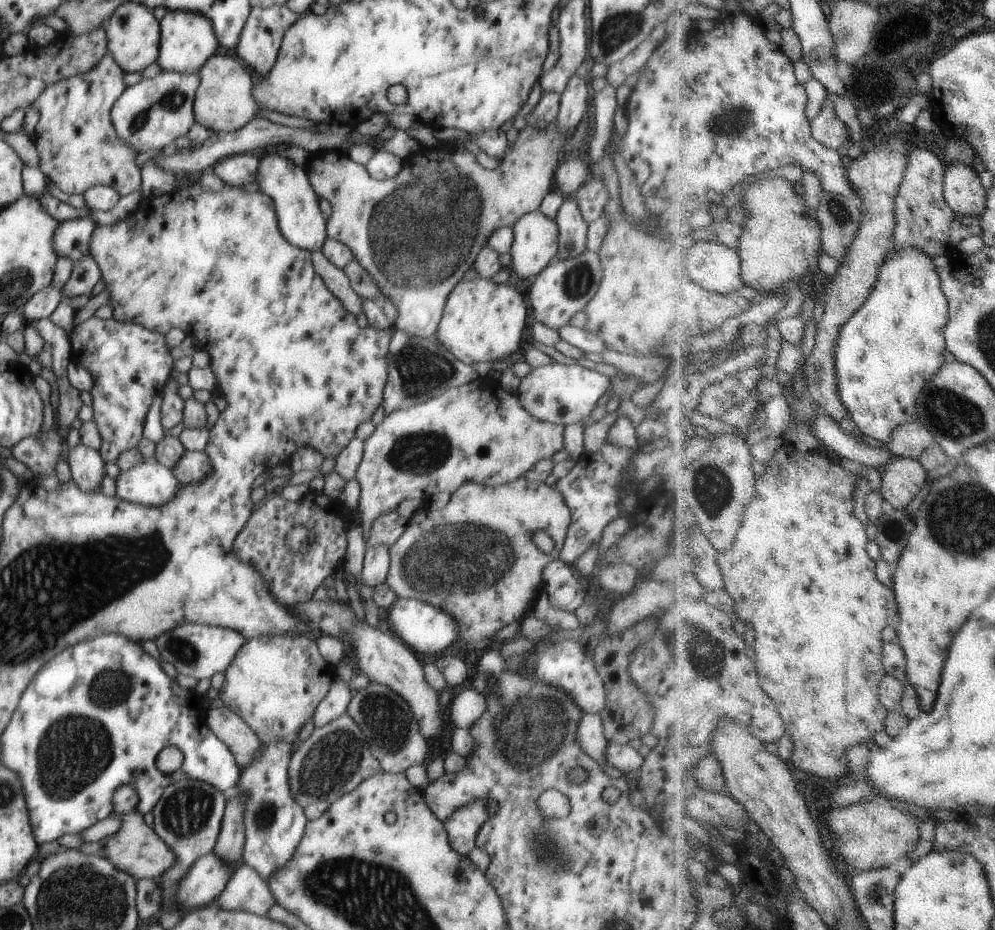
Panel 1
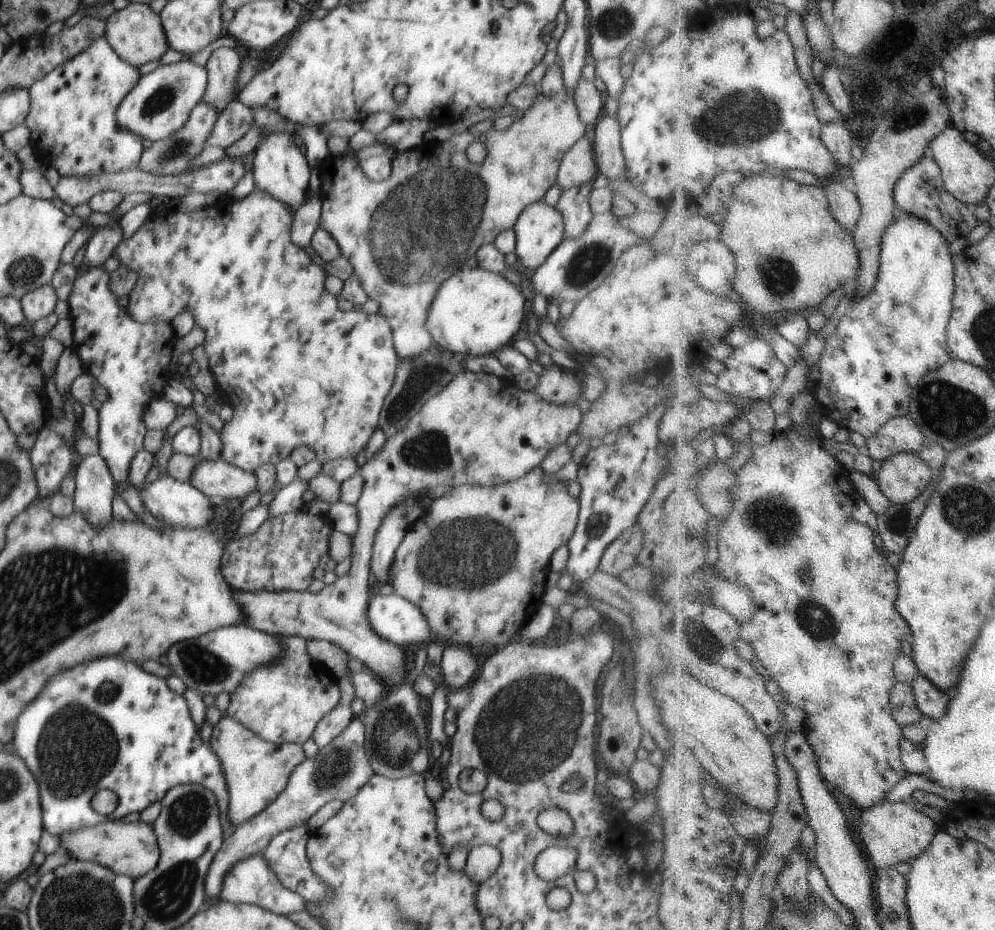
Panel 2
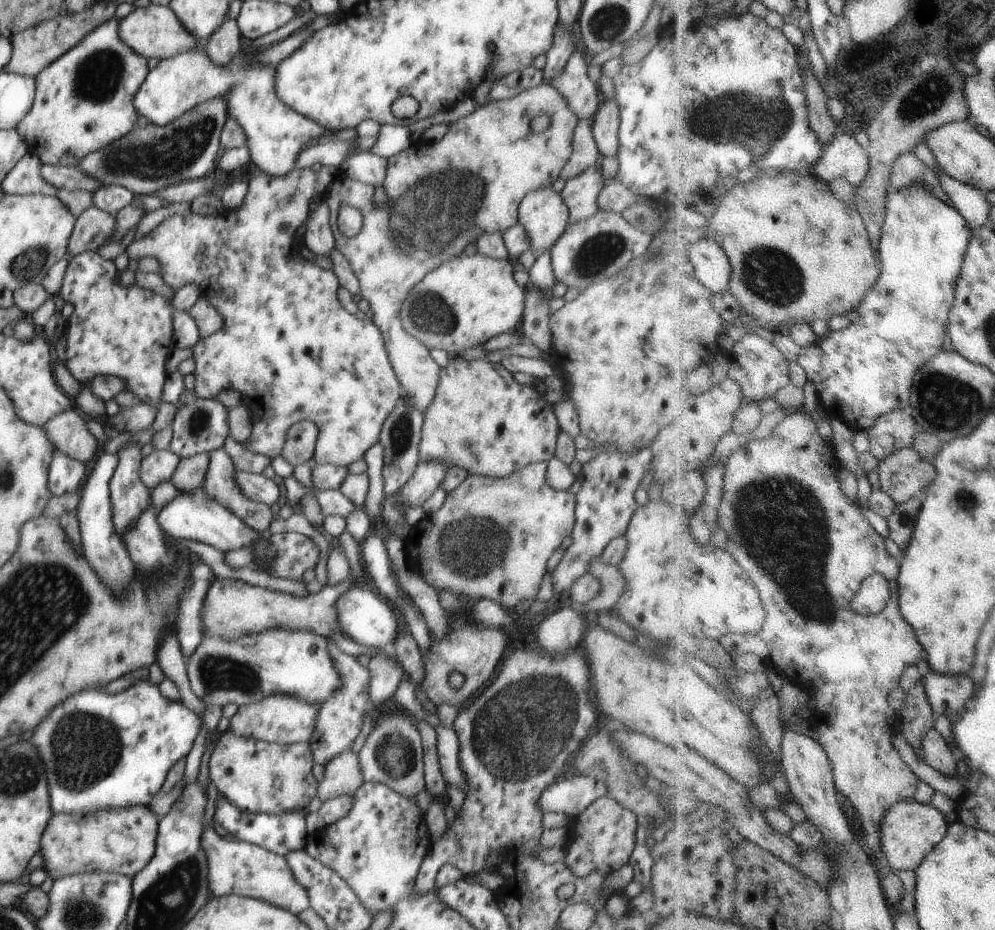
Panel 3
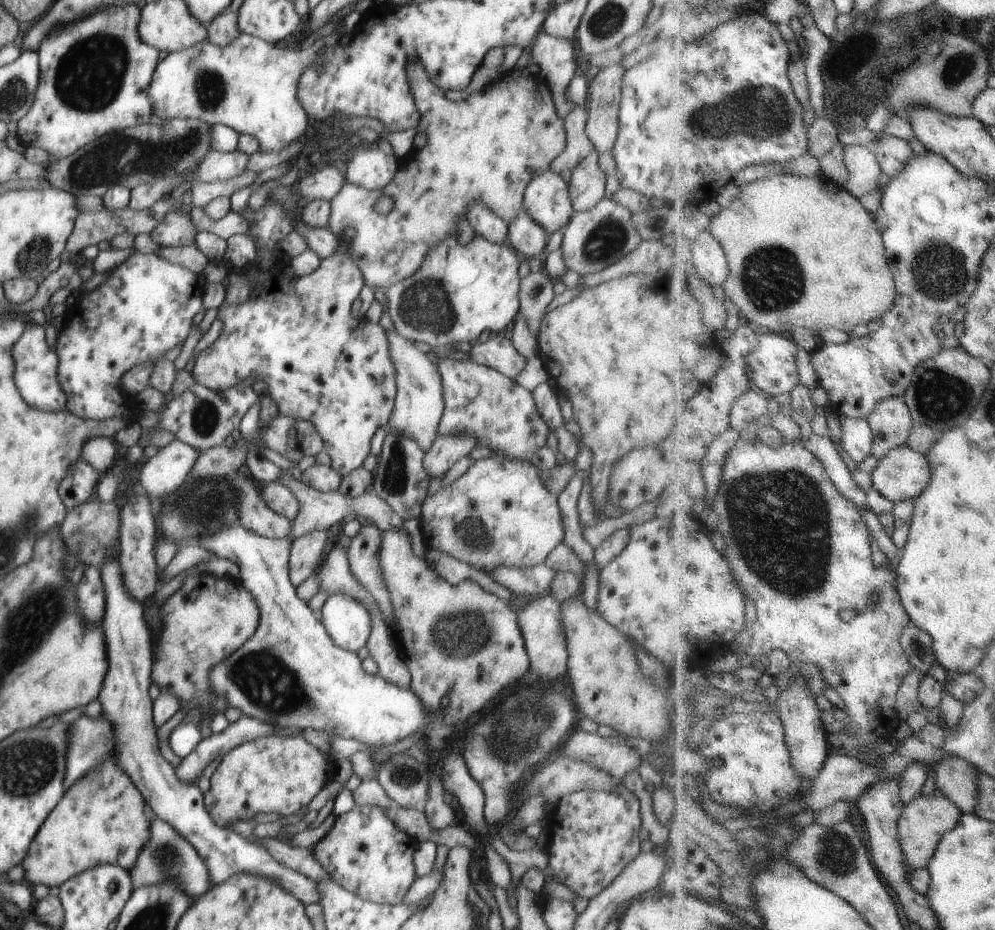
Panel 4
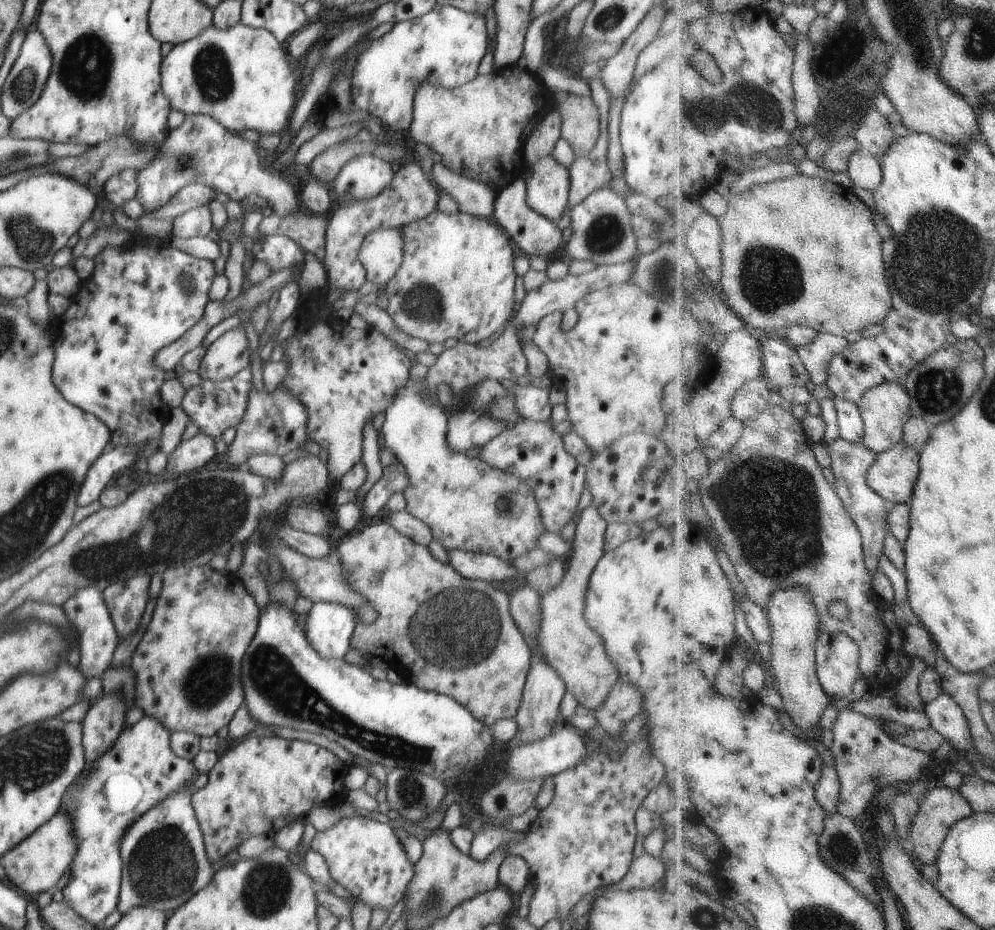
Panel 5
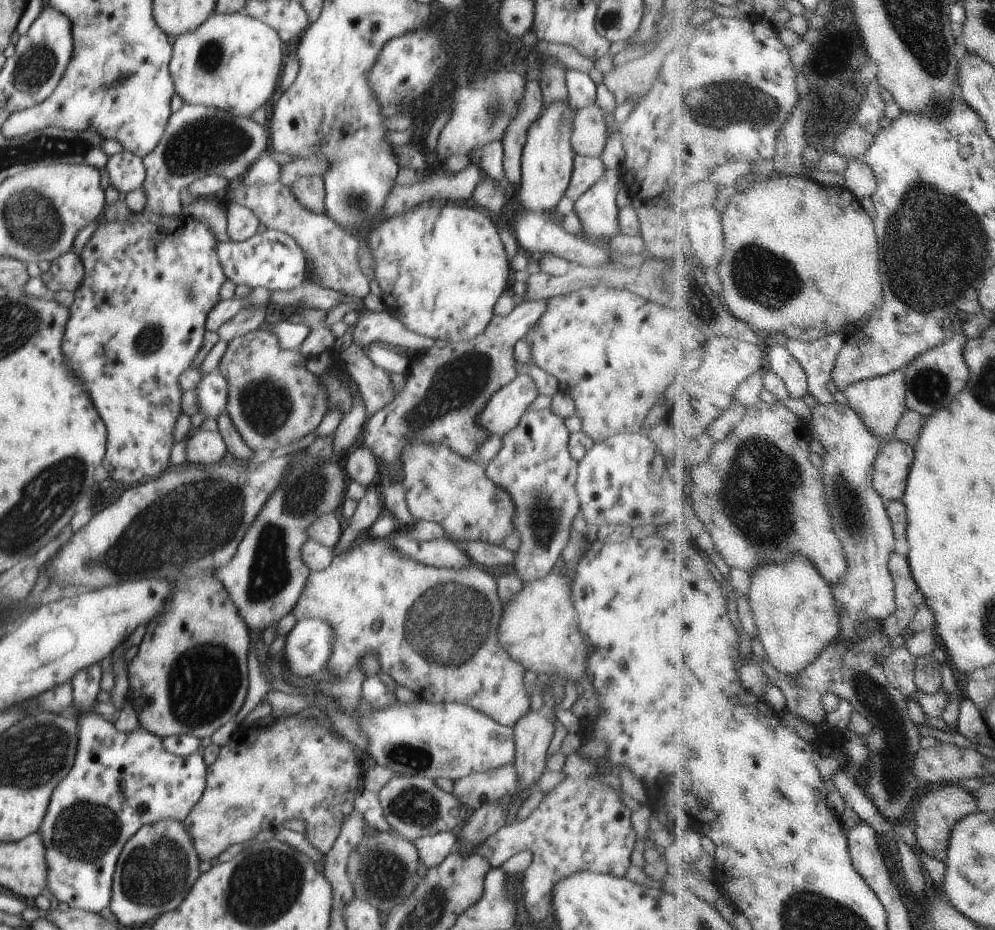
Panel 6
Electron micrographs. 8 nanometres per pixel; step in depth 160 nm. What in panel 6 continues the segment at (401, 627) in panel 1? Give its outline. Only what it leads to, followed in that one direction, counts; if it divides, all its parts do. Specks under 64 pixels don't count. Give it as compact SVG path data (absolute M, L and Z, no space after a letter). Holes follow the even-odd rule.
M309 618L298 621L286 635L285 646L282 651L285 666L289 667L289 672L296 676L320 678L322 668L325 668L330 654L333 653L334 641L332 627L322 619Z

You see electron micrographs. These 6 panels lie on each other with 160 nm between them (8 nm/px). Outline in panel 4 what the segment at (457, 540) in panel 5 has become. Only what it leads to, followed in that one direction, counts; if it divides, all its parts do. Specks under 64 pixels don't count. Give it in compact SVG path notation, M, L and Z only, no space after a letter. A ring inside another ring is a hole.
M396 330L387 332L387 337L390 345L390 354L393 358L397 374L397 393L389 418L388 430L392 430L394 433L403 435L409 439L413 439L426 453L427 450L430 450L435 439L439 436L438 427L443 415L443 410L445 409L441 374L436 364L434 364L422 350L416 348L411 340L399 335ZM498 455L477 460L454 483L446 486L441 476L430 477L419 520L425 545L446 551L488 574L500 565L533 568L544 564L547 554L563 542L563 526L556 495L548 492L538 473L539 470L526 460Z

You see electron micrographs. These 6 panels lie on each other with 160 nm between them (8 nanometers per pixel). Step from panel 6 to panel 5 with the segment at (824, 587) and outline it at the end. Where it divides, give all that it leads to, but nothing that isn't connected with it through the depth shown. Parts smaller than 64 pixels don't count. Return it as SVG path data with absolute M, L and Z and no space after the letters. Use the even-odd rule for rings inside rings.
M796 587L790 590L777 590L771 596L767 614L773 628L771 630L773 639L770 642L772 666L781 687L784 706L799 728L811 736L812 728L822 720L830 702L817 663L817 646L824 634L821 631L823 626L821 612L818 610L814 595L811 595L811 590Z

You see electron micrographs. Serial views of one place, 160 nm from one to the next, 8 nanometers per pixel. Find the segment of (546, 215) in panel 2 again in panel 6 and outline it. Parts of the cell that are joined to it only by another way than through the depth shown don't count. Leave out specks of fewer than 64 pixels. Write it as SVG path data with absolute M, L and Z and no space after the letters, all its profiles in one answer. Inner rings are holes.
M569 100L553 102L542 109L528 129L521 154L520 186L515 188L520 204L527 211L545 214L554 211L568 188L576 155L571 145L575 112Z

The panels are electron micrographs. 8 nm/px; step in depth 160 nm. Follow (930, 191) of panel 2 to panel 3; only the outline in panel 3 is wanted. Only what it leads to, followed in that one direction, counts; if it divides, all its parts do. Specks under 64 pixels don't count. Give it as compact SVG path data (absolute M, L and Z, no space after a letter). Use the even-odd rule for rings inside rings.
M914 151L905 152L894 165L892 189L901 191L919 182L930 185L940 198L953 204L953 199L942 186L937 172L934 172L922 158L918 158Z

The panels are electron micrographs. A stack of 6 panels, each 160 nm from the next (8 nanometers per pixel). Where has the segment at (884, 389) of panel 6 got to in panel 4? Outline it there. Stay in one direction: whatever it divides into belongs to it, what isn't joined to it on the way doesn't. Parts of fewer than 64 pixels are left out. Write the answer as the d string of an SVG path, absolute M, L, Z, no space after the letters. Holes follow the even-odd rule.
M891 396L879 402L869 416L875 443L873 454L880 460L895 448L908 445L916 425L913 410L905 396Z

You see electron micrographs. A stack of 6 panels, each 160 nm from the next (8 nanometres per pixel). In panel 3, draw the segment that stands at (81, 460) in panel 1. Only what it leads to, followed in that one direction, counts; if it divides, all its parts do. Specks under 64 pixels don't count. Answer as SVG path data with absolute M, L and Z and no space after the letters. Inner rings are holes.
M102 453L98 456L92 471L90 471L90 476L79 491L81 499L77 506L83 557L88 560L90 568L100 576L100 580L112 590L112 594L124 592L126 586L132 584L132 580L134 580L134 562L130 560L125 544L116 532L112 518L109 484L118 463L118 453Z

